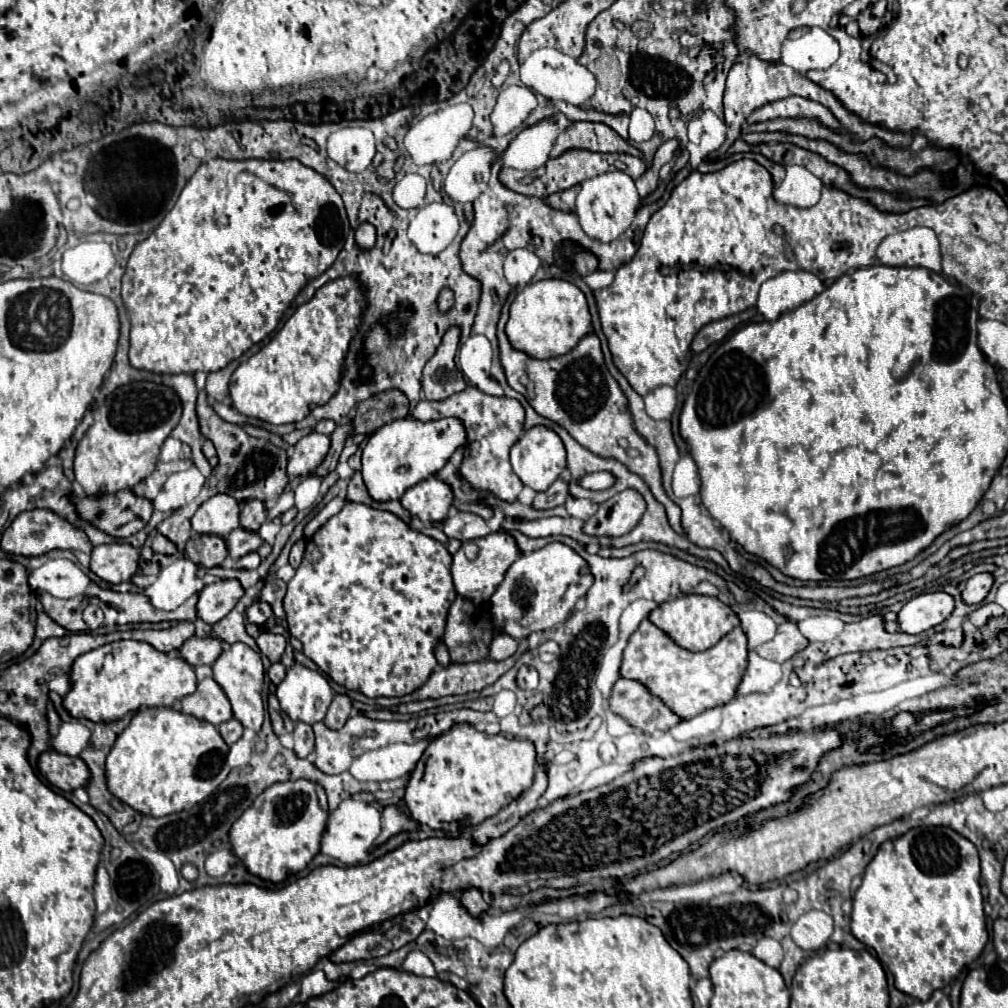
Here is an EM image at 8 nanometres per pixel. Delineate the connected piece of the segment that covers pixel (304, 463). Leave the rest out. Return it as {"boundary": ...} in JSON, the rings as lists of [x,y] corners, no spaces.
{"boundary":[[[311,432],[305,438],[301,438],[293,446],[293,454],[289,456],[287,476],[297,478],[297,476],[305,476],[305,474],[313,472],[325,458],[329,446],[331,446],[331,440],[325,434]]]}

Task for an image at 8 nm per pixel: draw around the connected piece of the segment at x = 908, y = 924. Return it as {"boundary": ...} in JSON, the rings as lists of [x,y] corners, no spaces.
{"boundary":[[[913,828],[909,830],[907,834],[899,836],[897,840],[893,842],[885,842],[881,844],[877,856],[871,860],[871,864],[867,866],[865,874],[863,874],[863,882],[859,886],[859,890],[855,892],[853,896],[853,912],[851,912],[851,932],[853,936],[863,942],[865,946],[873,948],[879,962],[885,964],[893,978],[895,978],[895,986],[897,990],[901,990],[903,994],[909,994],[917,1000],[929,1000],[929,996],[943,988],[945,984],[949,984],[951,980],[957,978],[957,974],[969,966],[971,962],[975,962],[979,958],[979,954],[983,952],[987,940],[989,940],[989,934],[987,934],[987,928],[985,928],[985,914],[983,914],[983,896],[981,896],[981,870],[979,870],[979,854],[977,854],[977,848],[975,844],[971,844],[967,838],[963,838],[961,834],[957,834],[955,830],[951,828],[929,828],[929,830],[921,830],[921,828]]]}

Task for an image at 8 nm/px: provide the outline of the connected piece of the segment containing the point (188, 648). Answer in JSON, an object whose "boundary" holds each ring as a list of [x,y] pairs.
{"boundary":[[[193,636],[193,638],[189,638],[183,646],[181,646],[181,658],[187,662],[187,664],[191,664],[193,668],[197,668],[197,666],[203,666],[203,664],[213,664],[217,658],[219,658],[219,654],[221,654],[221,640],[217,640],[217,638],[197,638],[197,636]]]}

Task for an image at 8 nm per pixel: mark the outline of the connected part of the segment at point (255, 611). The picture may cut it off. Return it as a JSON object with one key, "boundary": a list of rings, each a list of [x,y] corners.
{"boundary":[[[255,602],[247,608],[247,620],[251,624],[257,624],[257,626],[263,626],[269,618],[271,618],[271,606],[265,604],[265,602]]]}

